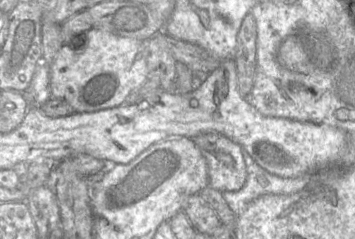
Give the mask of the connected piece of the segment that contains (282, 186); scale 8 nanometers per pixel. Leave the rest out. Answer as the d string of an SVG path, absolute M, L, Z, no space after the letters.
M245 151L246 181L237 191L222 192L224 200L235 215L262 195L292 195L315 183L320 176L311 172L296 178L282 178L261 168Z

